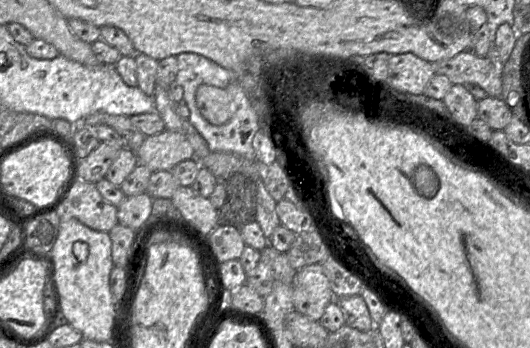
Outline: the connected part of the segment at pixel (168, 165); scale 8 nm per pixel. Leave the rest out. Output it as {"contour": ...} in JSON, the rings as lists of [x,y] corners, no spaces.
{"contour":[[[166,129],[159,134],[146,136],[136,155],[138,164],[151,172],[171,171],[178,163],[195,158],[185,136]]]}

